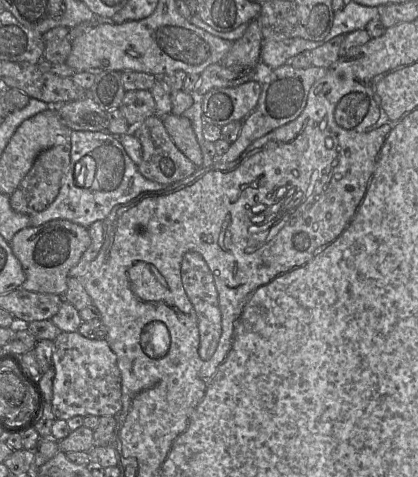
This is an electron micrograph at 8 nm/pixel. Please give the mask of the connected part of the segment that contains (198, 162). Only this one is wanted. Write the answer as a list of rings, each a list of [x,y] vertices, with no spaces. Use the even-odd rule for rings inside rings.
[[[172,113],[160,117],[176,147],[196,167],[200,167],[203,163],[201,146],[196,139],[190,120]]]

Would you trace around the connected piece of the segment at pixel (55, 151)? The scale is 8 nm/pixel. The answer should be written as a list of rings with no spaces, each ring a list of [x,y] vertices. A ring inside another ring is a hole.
[[[70,140],[41,152],[17,189],[9,195],[11,208],[31,215],[48,207],[59,193],[70,155]]]

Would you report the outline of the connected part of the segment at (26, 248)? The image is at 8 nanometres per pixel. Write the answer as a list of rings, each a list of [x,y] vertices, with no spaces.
[[[64,219],[52,220],[40,226],[29,226],[18,231],[12,238],[10,246],[26,275],[21,288],[63,296],[67,290],[70,269],[78,263],[90,244],[91,237],[87,228]]]

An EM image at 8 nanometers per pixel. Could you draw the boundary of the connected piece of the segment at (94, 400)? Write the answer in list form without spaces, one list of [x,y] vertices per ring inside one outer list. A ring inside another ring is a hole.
[[[78,331],[61,332],[53,342],[52,359],[55,376],[51,408],[55,418],[67,421],[75,416],[116,416],[122,408],[121,374],[117,356],[108,342],[86,338]]]

